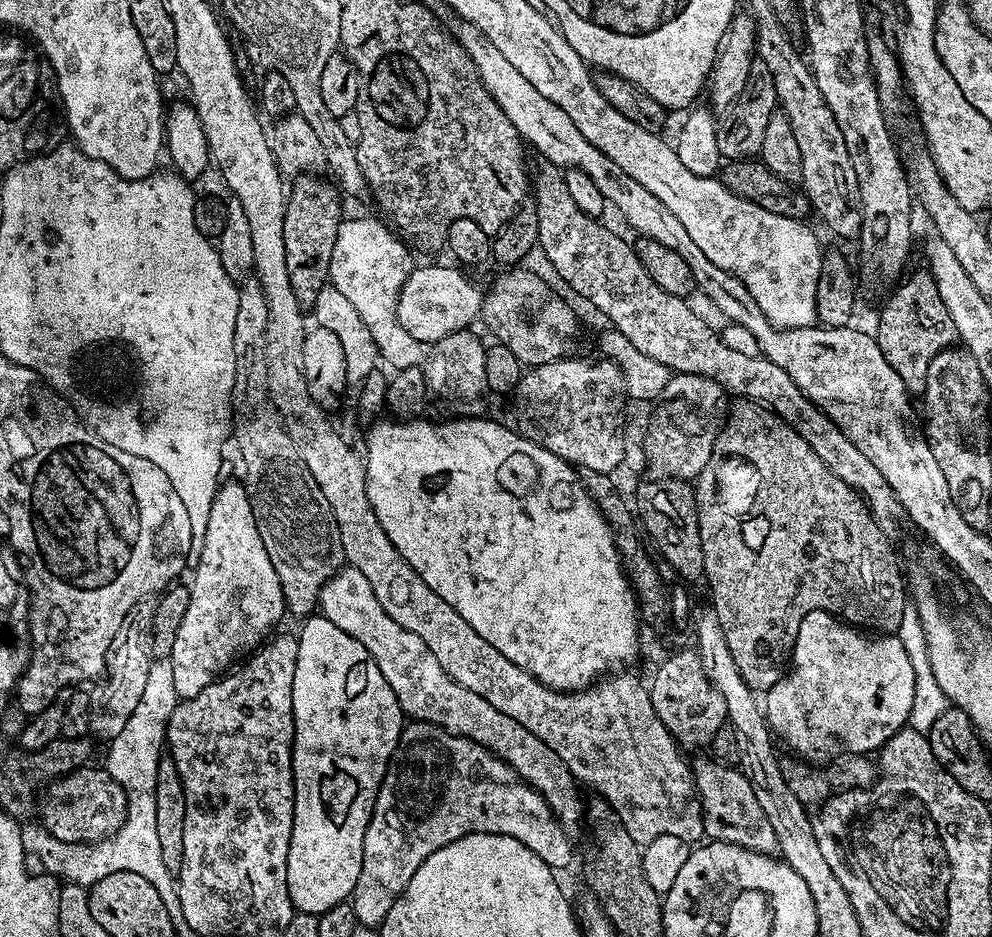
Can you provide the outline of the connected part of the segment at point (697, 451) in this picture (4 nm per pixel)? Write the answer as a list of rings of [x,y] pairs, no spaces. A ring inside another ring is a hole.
[[[676,374],[671,377],[668,391],[655,405],[656,417],[644,448],[644,456],[657,477],[692,482],[706,470],[714,442],[730,412],[727,399],[725,390],[704,376]]]

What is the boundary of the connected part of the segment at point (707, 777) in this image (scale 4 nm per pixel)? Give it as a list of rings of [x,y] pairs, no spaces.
[[[712,758],[694,764],[696,794],[704,813],[704,830],[713,841],[752,848],[752,832],[765,831],[766,828],[764,811],[762,806],[758,806],[758,798],[754,798],[752,784],[744,777],[743,771],[736,766],[727,766],[727,763]]]

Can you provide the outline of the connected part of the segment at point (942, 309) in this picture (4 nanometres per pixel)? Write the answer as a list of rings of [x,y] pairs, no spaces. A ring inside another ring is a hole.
[[[922,270],[914,273],[909,280],[903,280],[895,285],[897,288],[892,297],[885,302],[880,312],[880,325],[874,328],[874,335],[886,362],[894,366],[905,384],[912,386],[915,380],[916,383],[923,381],[932,359],[953,347],[958,337],[954,330],[954,318],[950,318],[950,313],[942,303],[942,294],[938,294],[938,282],[931,272]]]

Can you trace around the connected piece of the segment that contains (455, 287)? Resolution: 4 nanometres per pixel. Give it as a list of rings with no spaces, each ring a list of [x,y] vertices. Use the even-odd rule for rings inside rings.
[[[424,264],[413,267],[406,278],[398,298],[398,320],[406,329],[406,334],[418,338],[429,346],[437,344],[455,332],[463,332],[472,319],[481,315],[481,304],[485,293],[476,289],[461,269],[456,266],[447,268],[444,264]]]

